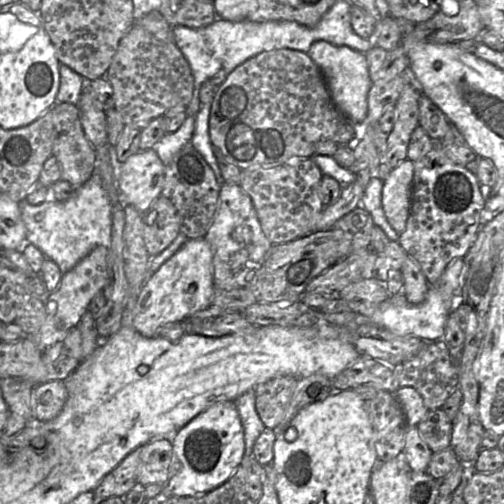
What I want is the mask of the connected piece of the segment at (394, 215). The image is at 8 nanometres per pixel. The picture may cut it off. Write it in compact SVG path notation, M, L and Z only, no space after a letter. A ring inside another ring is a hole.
M408 158L393 168L383 181L382 206L388 222L401 234L407 225L412 204L414 162Z

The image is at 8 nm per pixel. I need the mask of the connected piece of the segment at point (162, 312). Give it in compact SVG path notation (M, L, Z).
M189 239L168 259L143 286L137 299L134 328L144 337L157 335L160 327L182 322L213 303L213 253L210 244L201 239Z

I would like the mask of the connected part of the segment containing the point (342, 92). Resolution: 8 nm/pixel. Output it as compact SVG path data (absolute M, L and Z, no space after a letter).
M316 41L311 45L307 54L321 70L337 109L354 124L364 124L368 110L367 96L372 86L365 53L355 51L347 46Z

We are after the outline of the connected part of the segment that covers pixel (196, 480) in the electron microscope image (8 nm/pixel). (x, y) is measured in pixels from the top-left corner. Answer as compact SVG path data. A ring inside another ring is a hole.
M221 400L212 403L173 435L172 450L174 456L180 462L180 469L162 487L161 493L163 493L165 498L206 494L226 482L232 476L244 457L244 448L244 429L234 401Z

